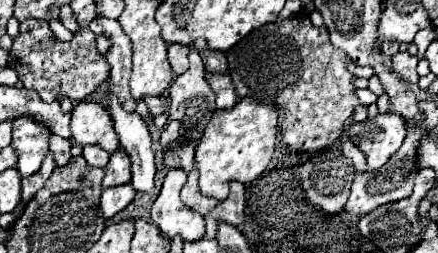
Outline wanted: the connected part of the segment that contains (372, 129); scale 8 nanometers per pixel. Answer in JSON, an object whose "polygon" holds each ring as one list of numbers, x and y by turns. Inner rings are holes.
{"polygon":[[379,114,371,120,351,124,347,134,367,156,367,170,379,170,403,144,407,136,399,114]]}

